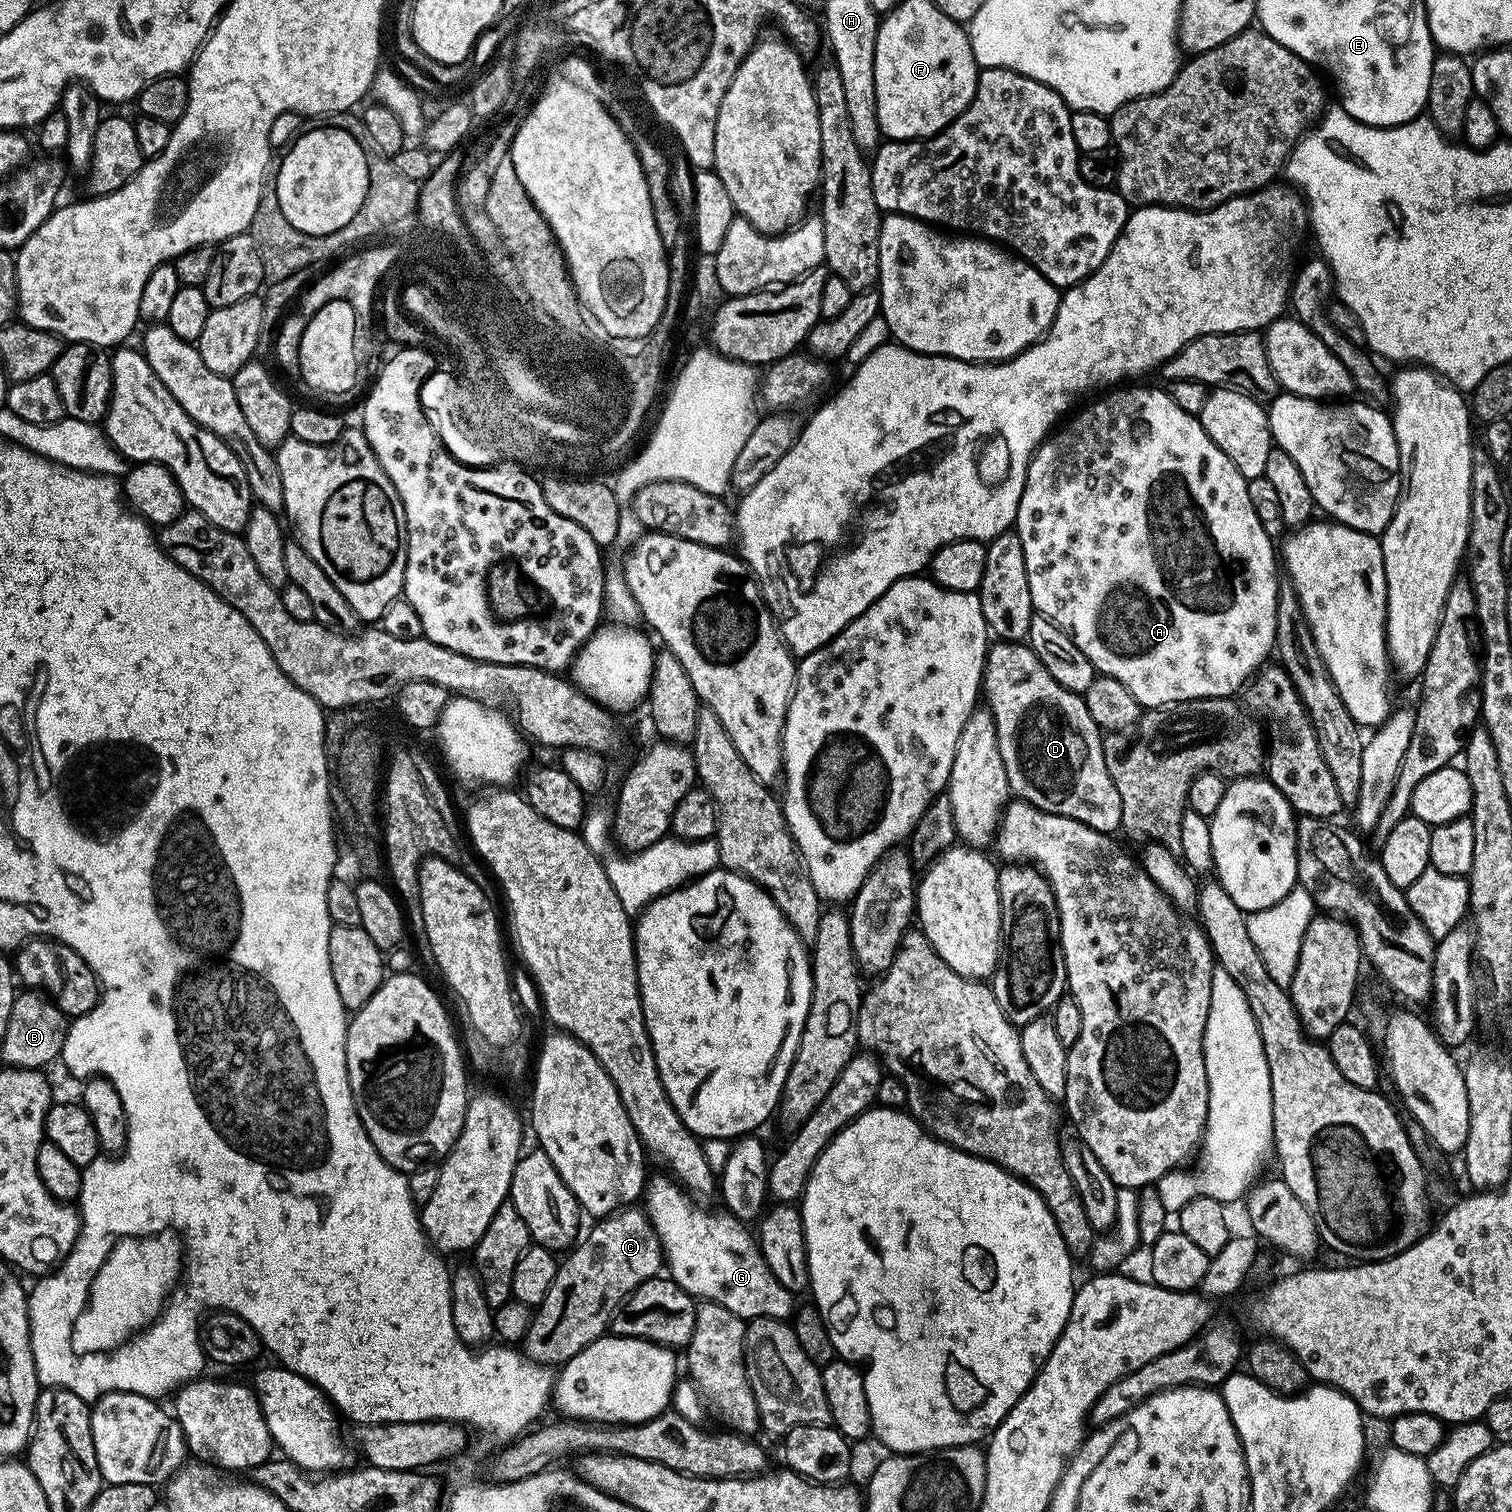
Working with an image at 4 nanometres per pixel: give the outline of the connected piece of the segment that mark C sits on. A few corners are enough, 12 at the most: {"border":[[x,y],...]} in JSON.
{"border":[[647,1213],[597,1224],[558,1265],[521,1341],[563,1366],[663,1269]]}

